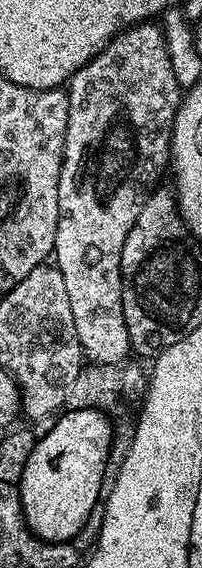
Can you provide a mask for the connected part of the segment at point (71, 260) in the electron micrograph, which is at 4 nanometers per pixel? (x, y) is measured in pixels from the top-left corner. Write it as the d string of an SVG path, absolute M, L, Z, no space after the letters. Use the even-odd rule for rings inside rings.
M139 23L122 30L88 64L80 67L80 71L76 71L68 82L68 127L58 192L60 219L52 257L60 275L64 275L64 288L68 291L68 303L72 303L76 335L87 362L117 365L131 356L122 306L124 239L128 239L128 231L132 231L148 191L161 182L158 180L162 172L167 172L170 132L182 95L183 90L178 88L176 74L172 72L172 59L168 59L166 36L158 23Z

